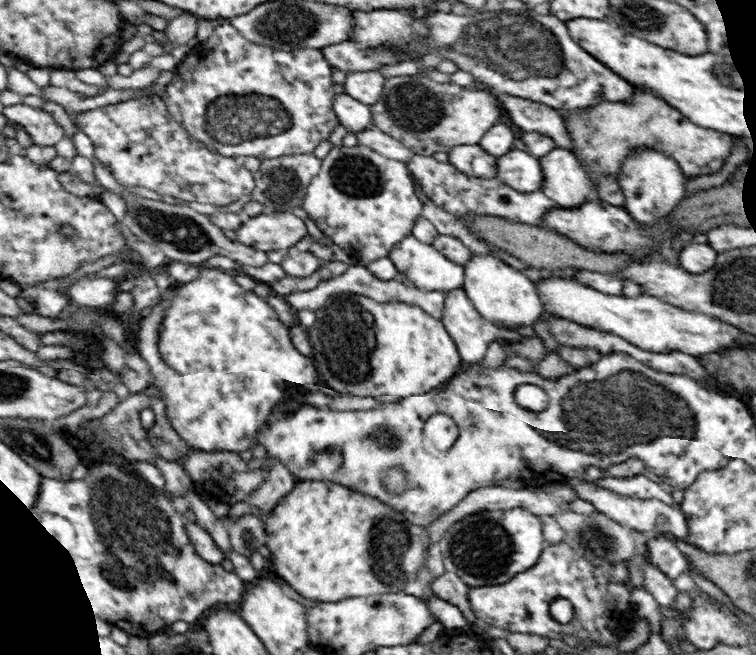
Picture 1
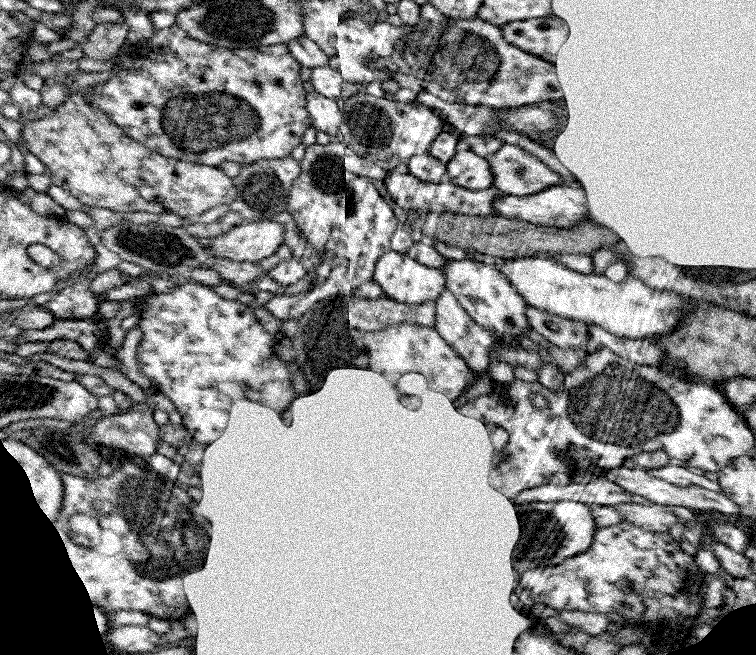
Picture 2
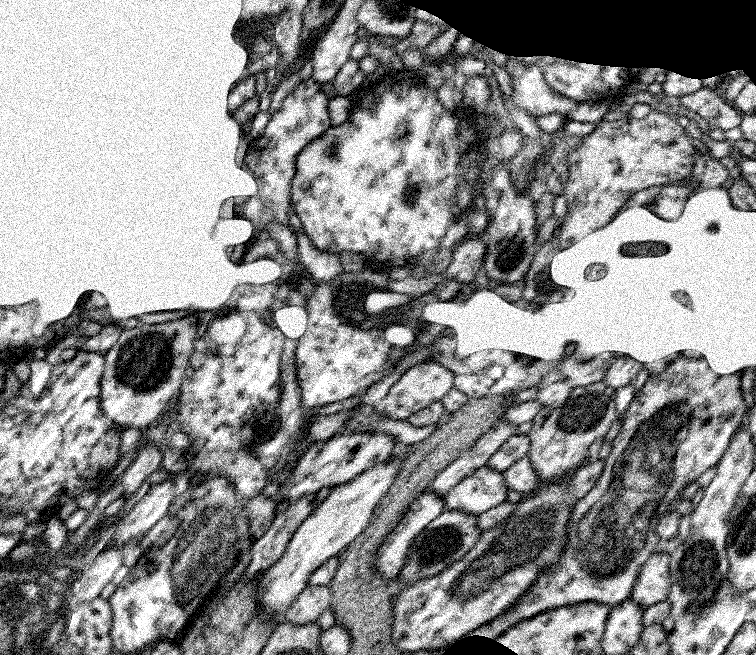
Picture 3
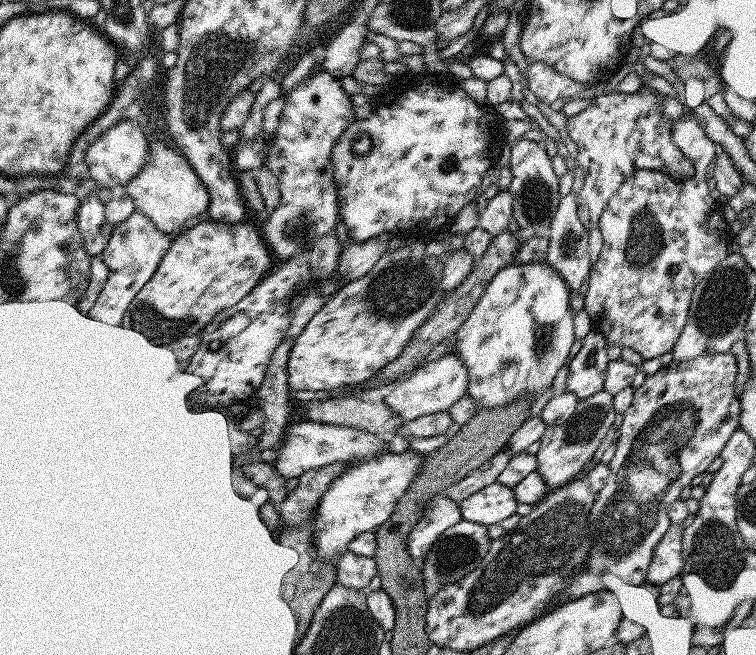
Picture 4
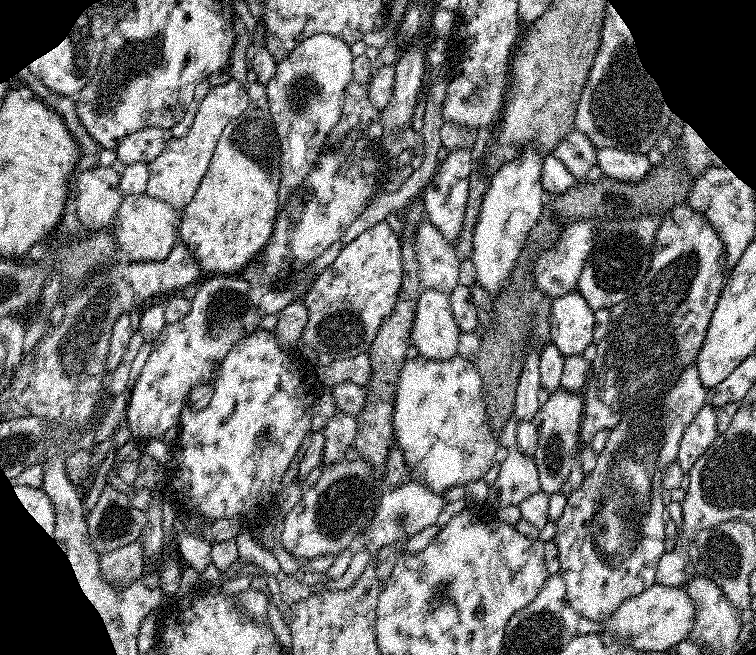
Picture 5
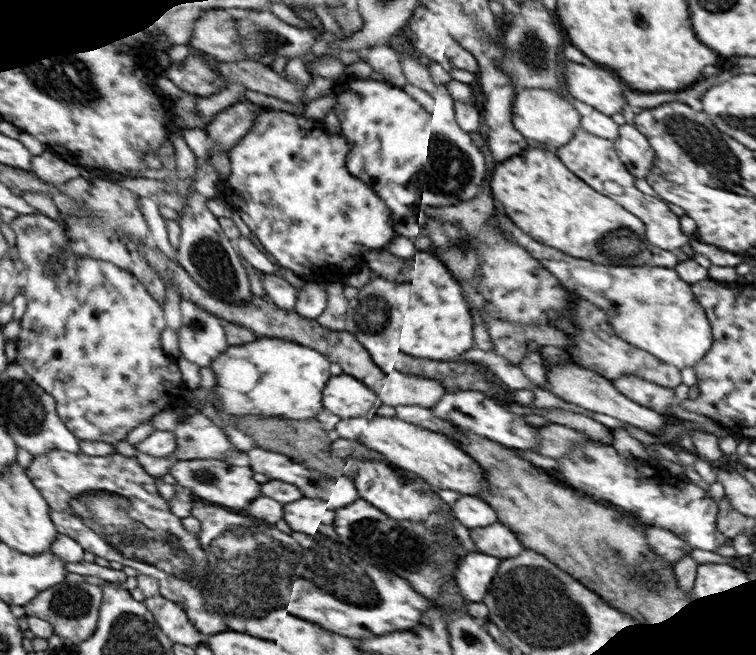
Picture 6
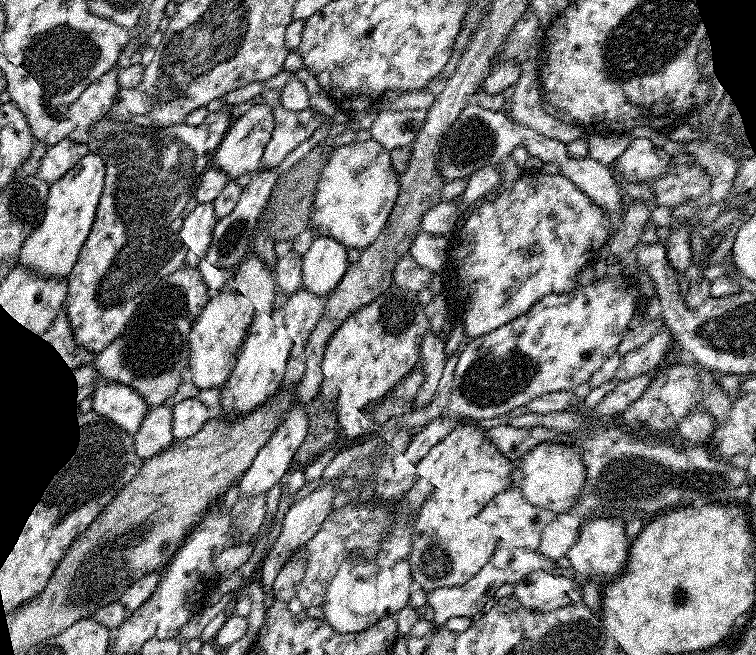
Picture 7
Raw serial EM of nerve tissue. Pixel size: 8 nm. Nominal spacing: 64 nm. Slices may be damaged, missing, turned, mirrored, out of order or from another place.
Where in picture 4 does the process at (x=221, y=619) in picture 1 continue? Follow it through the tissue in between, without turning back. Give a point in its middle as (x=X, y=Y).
(x=117, y=155)

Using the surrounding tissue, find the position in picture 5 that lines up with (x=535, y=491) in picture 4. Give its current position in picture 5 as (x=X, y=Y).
(x=580, y=371)

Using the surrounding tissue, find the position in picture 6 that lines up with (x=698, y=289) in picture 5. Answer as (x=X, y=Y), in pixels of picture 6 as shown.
(x=332, y=601)

